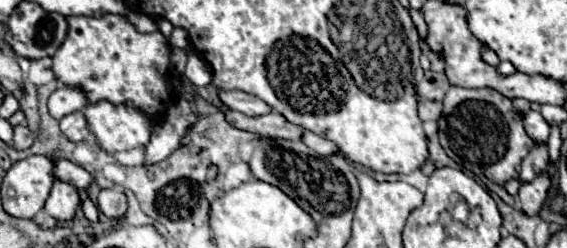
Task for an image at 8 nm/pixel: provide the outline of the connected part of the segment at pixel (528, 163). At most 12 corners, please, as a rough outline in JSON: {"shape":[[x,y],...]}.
{"shape":[[535,145],[521,165],[521,183],[547,169],[547,147]]}

